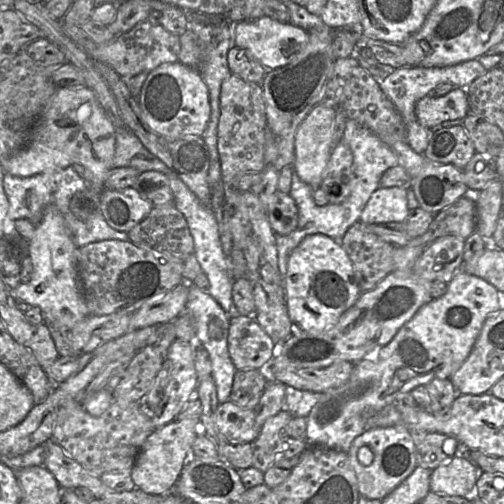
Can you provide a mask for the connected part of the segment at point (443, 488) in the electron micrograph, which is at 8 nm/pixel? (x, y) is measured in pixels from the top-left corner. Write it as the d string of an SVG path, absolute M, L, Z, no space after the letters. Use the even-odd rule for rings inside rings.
M460 453L431 471L430 491L465 497L474 486L476 489L479 474L477 466L464 453Z

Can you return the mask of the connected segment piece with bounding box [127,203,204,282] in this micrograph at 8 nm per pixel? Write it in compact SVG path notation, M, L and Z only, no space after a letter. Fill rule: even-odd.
M175 203L154 206L149 214L128 233L128 240L139 247L149 248L165 256L181 267L183 279L191 282L199 273L204 273L194 252L193 238L187 221Z

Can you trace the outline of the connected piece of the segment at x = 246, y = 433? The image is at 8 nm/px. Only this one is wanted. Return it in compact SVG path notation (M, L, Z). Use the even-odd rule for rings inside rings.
M230 401L218 404L215 422L219 431L231 442L253 443L261 430L256 425L253 409L243 409Z

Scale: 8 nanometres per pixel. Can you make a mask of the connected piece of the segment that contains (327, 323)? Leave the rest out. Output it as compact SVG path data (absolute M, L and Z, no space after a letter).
M319 233L306 236L289 255L283 288L290 320L295 328L308 333L333 326L362 293L340 240Z

